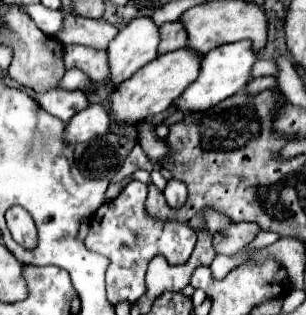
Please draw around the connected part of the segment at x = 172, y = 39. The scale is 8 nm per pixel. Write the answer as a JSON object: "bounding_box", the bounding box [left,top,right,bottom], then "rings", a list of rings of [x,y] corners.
{"bounding_box":[158,23,186,53],"rings":[[[164,23],[160,27],[160,47],[158,47],[158,53],[166,53],[166,51],[176,51],[180,47],[186,45],[186,31],[184,29],[178,29],[178,23]]]}

